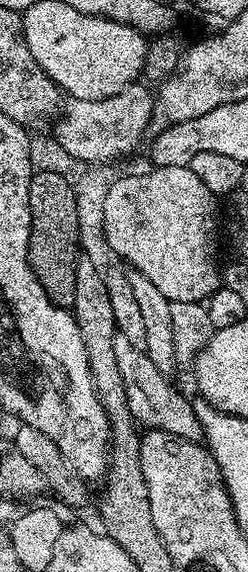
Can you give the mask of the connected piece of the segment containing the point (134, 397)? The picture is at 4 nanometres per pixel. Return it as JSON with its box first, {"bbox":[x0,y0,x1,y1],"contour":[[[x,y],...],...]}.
{"bbox":[117,354,201,436],"contour":[[[146,354],[141,358],[118,358],[117,368],[125,388],[130,416],[136,425],[147,430],[164,430],[181,436],[195,436],[200,433],[201,428],[196,420],[192,401],[188,401],[165,374],[158,372],[153,360],[149,360]]]}

